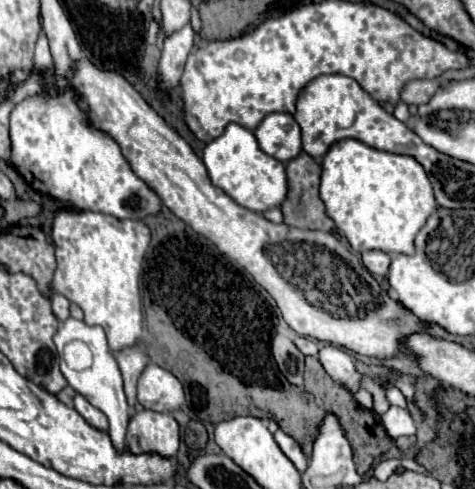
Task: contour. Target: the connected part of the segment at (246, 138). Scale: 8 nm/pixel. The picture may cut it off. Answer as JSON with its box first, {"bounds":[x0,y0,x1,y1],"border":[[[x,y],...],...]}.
{"bounds":[202,123,286,213],"border":[[[230,123],[222,137],[206,145],[202,159],[212,183],[220,187],[226,195],[230,195],[238,205],[250,211],[264,213],[268,209],[280,207],[282,199],[286,199],[286,165],[266,155],[258,147],[252,131],[244,129],[242,125]]]}

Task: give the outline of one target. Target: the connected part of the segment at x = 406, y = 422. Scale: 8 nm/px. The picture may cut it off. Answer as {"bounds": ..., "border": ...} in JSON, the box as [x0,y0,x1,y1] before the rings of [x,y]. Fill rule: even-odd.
{"bounds":[382,405,416,439],"border":[[[392,405],[384,415],[382,415],[382,425],[386,429],[386,433],[392,439],[398,439],[402,435],[414,435],[416,433],[416,425],[414,419],[410,417],[410,413],[402,407]]]}

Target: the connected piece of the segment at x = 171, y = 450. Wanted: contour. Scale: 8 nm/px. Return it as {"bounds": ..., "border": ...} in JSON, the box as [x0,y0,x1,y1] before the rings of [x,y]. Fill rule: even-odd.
{"bounds":[126,411,180,457],"border":[[[136,411],[130,417],[126,445],[132,453],[160,453],[174,457],[180,443],[180,425],[172,413]]]}

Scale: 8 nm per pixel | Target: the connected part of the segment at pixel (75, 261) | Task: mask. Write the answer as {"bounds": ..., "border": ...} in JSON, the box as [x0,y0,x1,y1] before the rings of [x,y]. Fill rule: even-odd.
{"bounds":[52,211,150,351],"border":[[[60,211],[52,223],[52,241],[58,261],[52,277],[52,289],[66,295],[84,311],[84,323],[104,327],[112,351],[134,345],[142,335],[142,301],[138,281],[144,253],[150,245],[150,227],[140,219],[114,219],[112,215],[96,211]]]}

